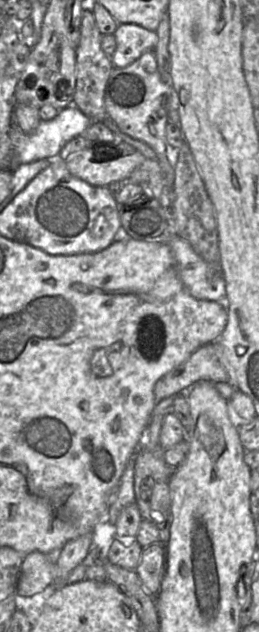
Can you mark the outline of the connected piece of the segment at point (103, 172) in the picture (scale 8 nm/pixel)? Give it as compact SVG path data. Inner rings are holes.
M97 144L92 145L69 156L65 161L73 176L93 186L108 187L112 182L125 181L147 159L134 147L131 155L121 154L118 158L108 159L105 158L108 155L105 151L113 151L113 148L95 148Z

